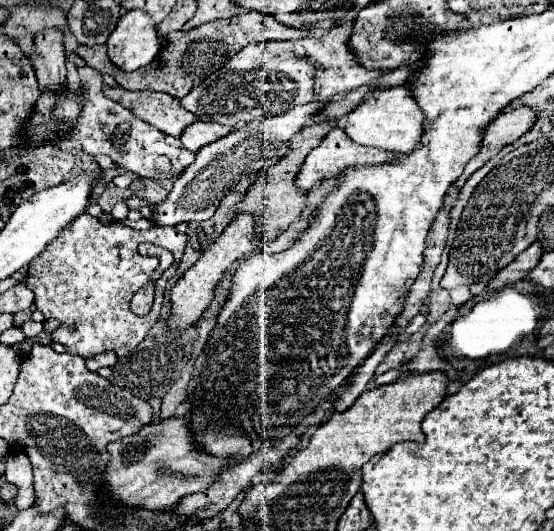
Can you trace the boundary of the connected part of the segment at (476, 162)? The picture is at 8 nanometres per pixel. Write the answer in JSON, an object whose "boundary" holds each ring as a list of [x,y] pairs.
{"boundary":[[[527,106],[515,108],[515,110],[505,112],[499,118],[495,118],[489,124],[489,128],[485,130],[483,144],[481,144],[481,152],[465,166],[461,178],[453,184],[453,190],[449,190],[447,204],[451,204],[455,200],[455,196],[459,194],[459,188],[465,184],[465,180],[475,170],[479,170],[485,162],[489,162],[503,146],[513,144],[517,138],[521,138],[525,132],[529,132],[535,122],[537,122],[537,112],[533,108],[527,108]]]}

